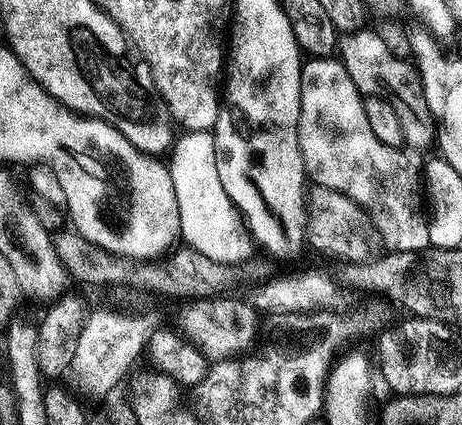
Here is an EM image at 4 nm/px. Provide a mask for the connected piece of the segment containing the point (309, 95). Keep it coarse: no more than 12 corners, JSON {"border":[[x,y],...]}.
{"border":[[335,56],[302,63],[299,151],[388,251],[430,247],[420,167]]}

